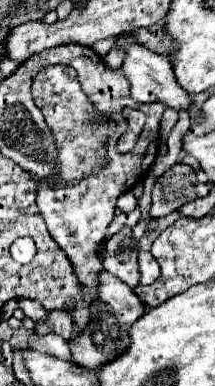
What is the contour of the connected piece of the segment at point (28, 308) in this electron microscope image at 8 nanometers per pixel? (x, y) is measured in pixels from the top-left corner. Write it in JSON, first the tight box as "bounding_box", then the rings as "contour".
{"bounding_box":[19,299,47,321],"contour":[[[19,299],[19,307],[23,309],[23,313],[25,313],[25,317],[29,317],[29,319],[33,319],[33,321],[43,321],[43,319],[47,319],[47,311],[37,303],[37,301],[29,301],[29,299]]]}

